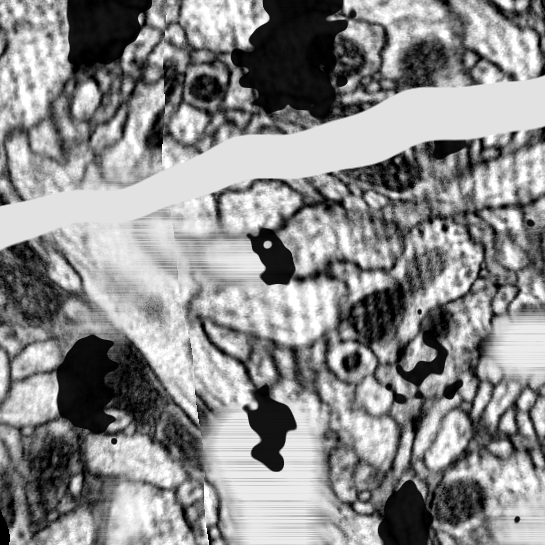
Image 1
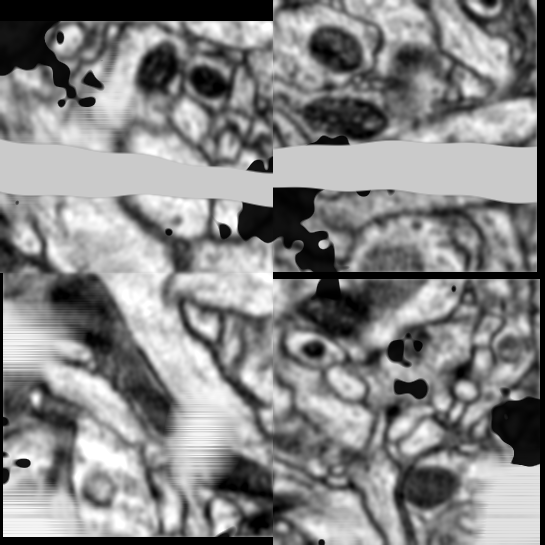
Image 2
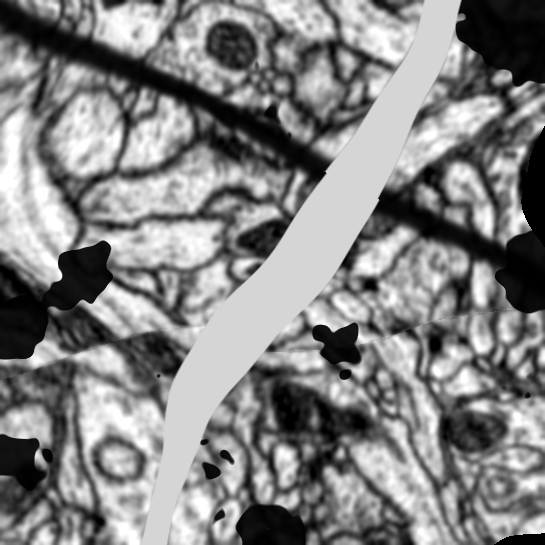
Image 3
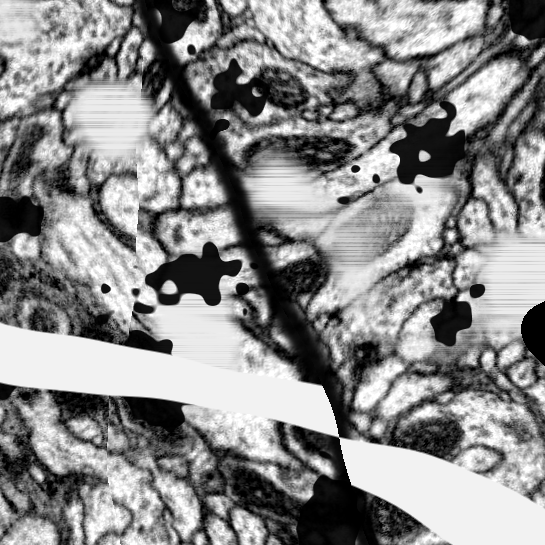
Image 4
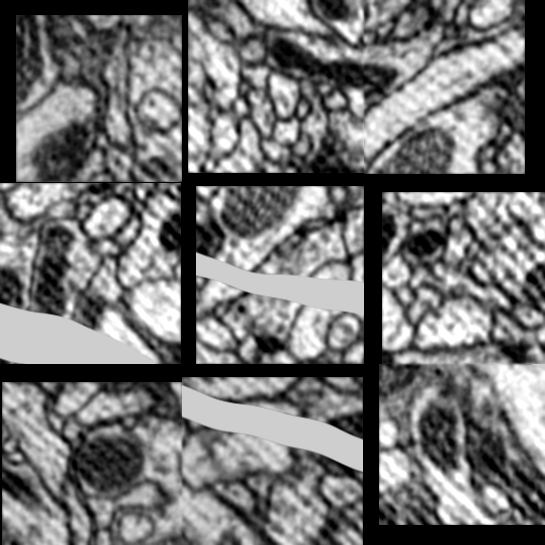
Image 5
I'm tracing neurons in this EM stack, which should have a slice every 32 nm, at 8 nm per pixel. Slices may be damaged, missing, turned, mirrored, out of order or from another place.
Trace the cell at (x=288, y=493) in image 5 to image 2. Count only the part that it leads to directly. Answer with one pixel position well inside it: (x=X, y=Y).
(x=264, y=374)

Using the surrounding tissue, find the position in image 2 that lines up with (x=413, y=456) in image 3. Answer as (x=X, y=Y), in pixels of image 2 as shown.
(x=369, y=519)

